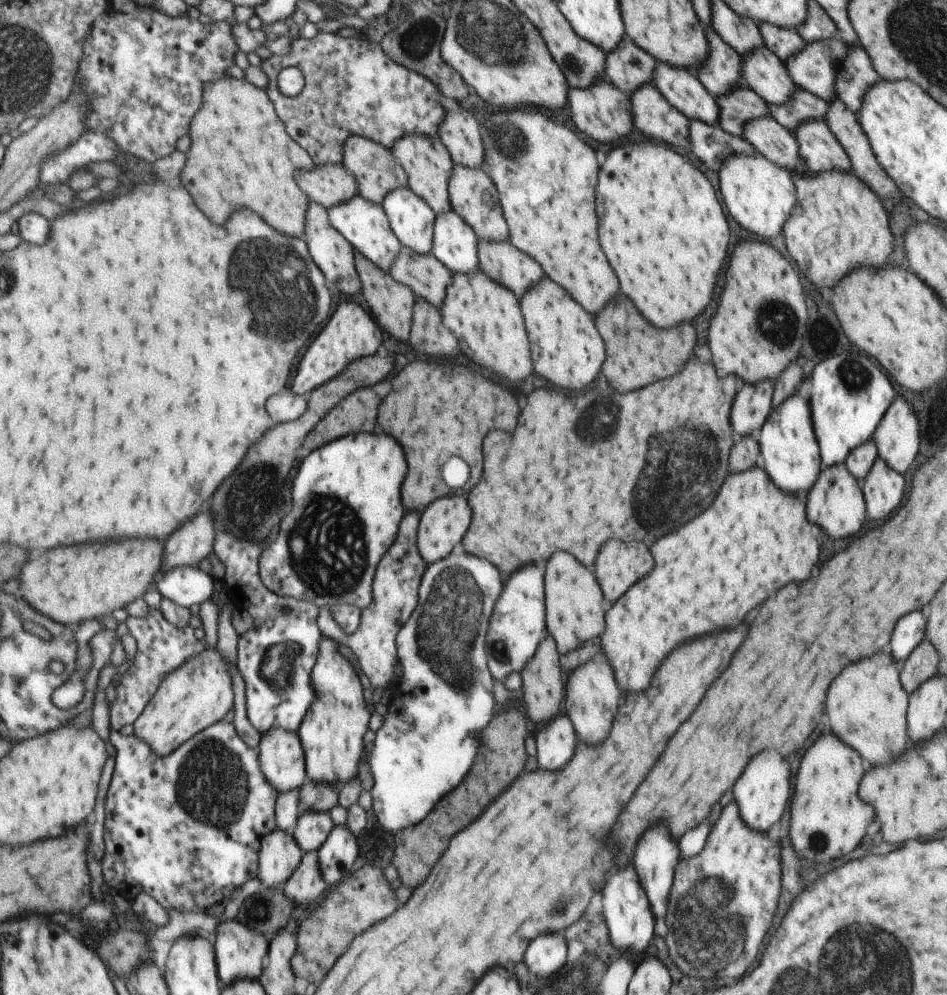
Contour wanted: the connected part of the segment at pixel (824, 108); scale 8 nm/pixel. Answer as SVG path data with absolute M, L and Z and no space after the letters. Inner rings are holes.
M796 90L789 103L781 105L767 105L770 116L782 126L794 132L802 123L808 121L823 121L829 111L829 104L812 96L806 90Z

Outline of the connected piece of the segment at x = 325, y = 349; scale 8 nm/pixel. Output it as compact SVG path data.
M353 302L341 303L335 315L328 321L327 327L323 328L323 332L319 334L314 344L311 344L306 356L300 361L299 369L296 370L292 380L291 390L297 395L311 394L318 387L323 387L323 384L346 372L355 360L375 354L379 342L381 342L381 332L377 324L373 324L373 320L365 314L365 310Z

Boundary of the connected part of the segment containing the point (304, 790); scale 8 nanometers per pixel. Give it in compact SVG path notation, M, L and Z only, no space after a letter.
M308 781L300 789L300 802L302 812L329 813L333 806L339 804L338 791L340 786L333 787Z

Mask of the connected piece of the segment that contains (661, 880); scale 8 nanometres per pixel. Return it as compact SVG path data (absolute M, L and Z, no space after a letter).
M657 824L655 828L649 828L641 836L641 840L635 848L635 854L633 854L635 856L635 860L633 860L635 874L637 874L637 880L639 880L639 886L643 888L645 896L647 896L647 902L649 902L654 920L656 918L657 920L664 919L665 910L667 910L667 894L669 894L669 888L671 888L675 865L678 863L677 854L679 854L679 850L675 848L675 844L669 838L663 824Z

